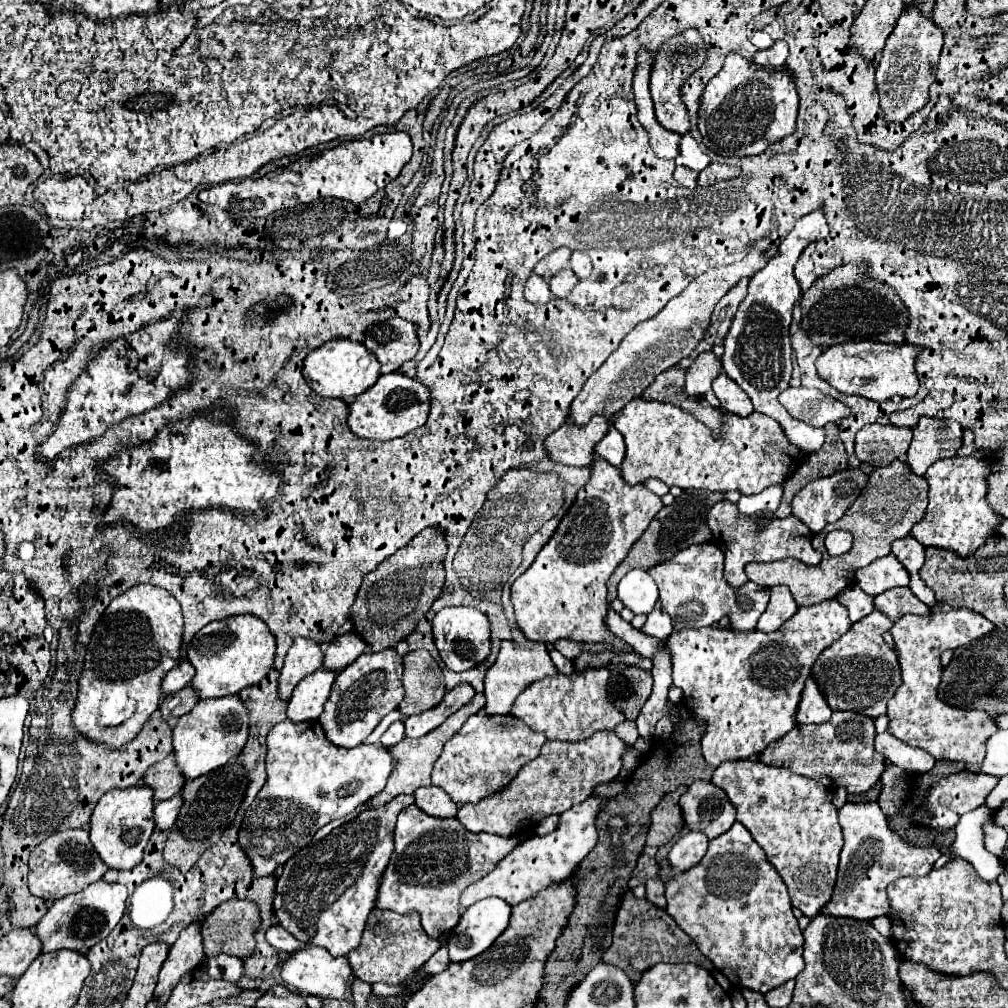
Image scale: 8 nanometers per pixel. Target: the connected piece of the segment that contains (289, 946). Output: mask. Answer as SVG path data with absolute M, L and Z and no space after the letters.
M271 926L267 930L267 942L283 954L297 952L297 948L303 948L303 944L297 938L293 938L289 932L285 932L285 928L281 928L281 926Z

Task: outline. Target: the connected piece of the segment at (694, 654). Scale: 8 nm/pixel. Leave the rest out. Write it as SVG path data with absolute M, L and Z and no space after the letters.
M831 598L821 604L799 608L793 618L789 618L779 630L771 634L759 630L733 632L721 626L709 626L701 630L673 630L673 634L667 638L667 646L673 654L673 684L683 690L683 704L707 724L701 740L703 758L713 768L727 760L747 760L761 754L771 742L777 742L781 736L791 732L797 724L797 704L801 700L811 666L815 664L817 656L849 628L851 624L847 610L837 602L837 598Z

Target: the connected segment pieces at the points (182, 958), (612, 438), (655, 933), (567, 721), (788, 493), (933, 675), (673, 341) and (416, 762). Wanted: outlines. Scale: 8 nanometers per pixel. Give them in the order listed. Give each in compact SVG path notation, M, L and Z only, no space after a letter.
M199 916L195 922L191 922L181 932L177 942L171 946L169 956L159 972L159 982L155 988L157 1000L165 1002L169 998L169 992L177 984L177 980L183 974L191 972L203 960L205 952L203 952L203 944L201 944L201 920L203 920L203 916Z
M611 426L607 436L595 446L595 454L597 456L603 456L607 462L611 462L613 466L621 466L623 458L625 458L625 442L623 442L623 436Z
M631 890L623 896L621 908L617 910L615 928L613 928L613 944L603 954L603 962L619 966L633 982L637 982L645 970L653 968L659 962L669 962L669 964L693 962L709 972L715 970L711 960L705 958L695 944L681 946L681 928L675 924L675 920L663 908L651 904L649 900L635 898L631 894Z
M591 668L585 672L573 672L569 676L563 674L547 676L531 684L515 700L511 714L523 720L531 730L543 732L549 740L581 742L599 730L613 732L615 726L625 720L625 716L607 698L607 680L609 680L607 668Z
M833 422L827 424L825 432L827 432L827 438L825 438L823 448L809 454L805 458L805 462L797 468L797 472L785 482L781 506L775 512L777 518L791 516L791 500L805 484L825 478L825 476L833 476L835 472L841 472L847 468L847 454L841 444L841 438L839 438L837 424L833 424Z
M935 604L931 616L907 614L893 624L891 634L901 666L901 686L889 700L889 732L915 748L923 748L935 760L965 762L967 772L981 772L985 758L985 742L997 732L995 722L987 712L959 710L947 706L937 698L937 686L941 682L943 666L939 662L941 652L965 646L993 630L993 622L968 608L953 608L949 604Z
M751 250L741 262L713 268L703 272L701 276L693 278L693 282L675 298L667 302L667 306L653 318L643 320L637 324L619 344L619 348L603 362L603 366L587 380L581 394L573 400L569 422L575 422L579 426L587 424L591 416L603 414L603 416L615 416L621 412L633 398L641 396L643 390L667 368L679 364L683 358L687 358L699 342L707 336L707 328L711 324L711 314L715 310L715 304L743 278L755 276L765 264L771 260L761 250Z
M477 692L477 694L473 696L473 700L471 700L469 704L465 704L463 708L459 708L453 716L449 716L449 718L445 720L445 724L441 724L441 728L435 728L433 732L425 734L423 738L403 738L395 748L389 748L391 754L397 758L395 772L391 774L391 778L389 778L385 790L383 790L379 796L371 798L371 800L367 802L367 806L369 806L369 808L379 808L379 806L387 804L389 800L393 800L397 794L413 794L417 788L429 786L429 784L431 784L431 770L433 770L433 764L435 764L437 758L441 756L443 746L451 740L453 734L457 734L457 732L461 730L461 724L465 724L465 720L467 720L469 716L477 714L483 706L485 706L485 694L483 694L483 692Z

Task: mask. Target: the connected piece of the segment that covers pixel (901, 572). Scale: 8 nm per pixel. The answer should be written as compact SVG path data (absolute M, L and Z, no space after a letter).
M889 554L857 570L855 584L867 594L881 594L895 586L909 586L909 572L893 554Z

